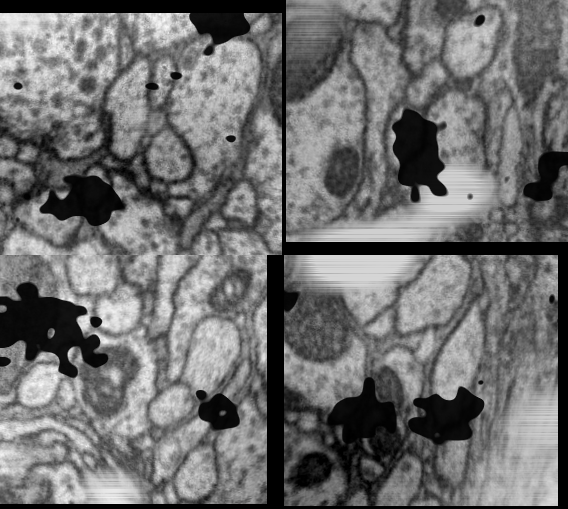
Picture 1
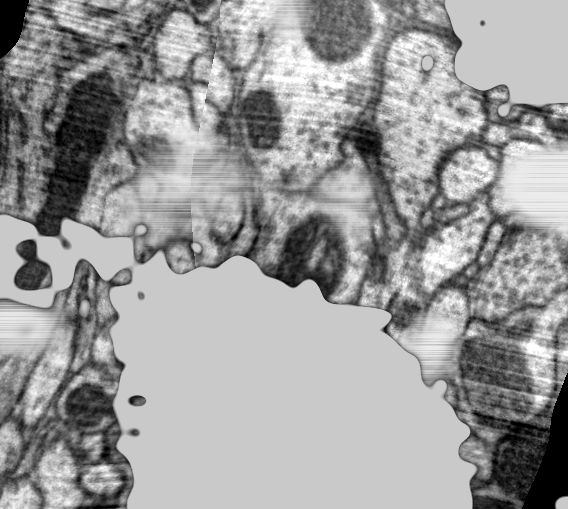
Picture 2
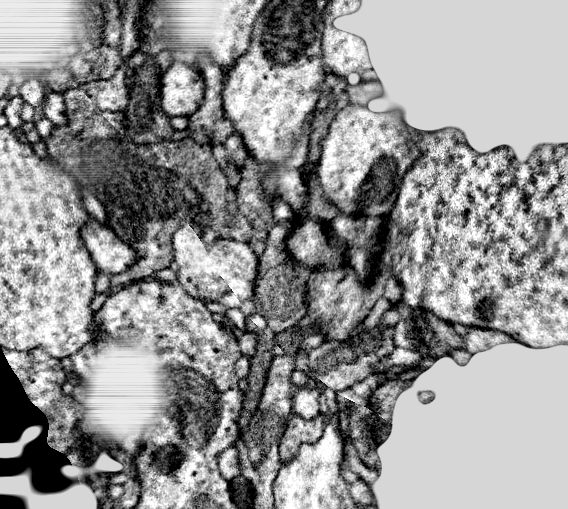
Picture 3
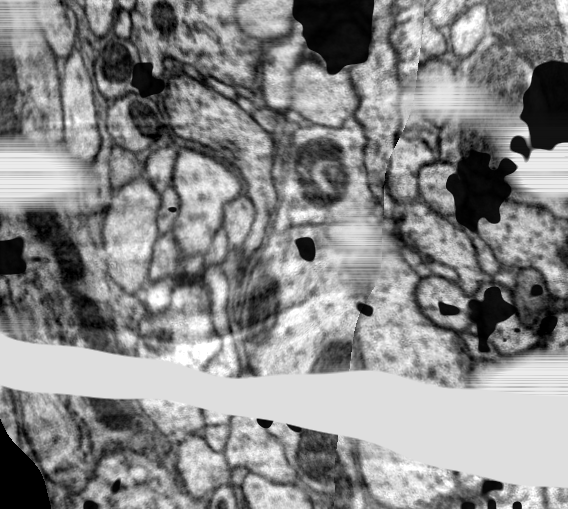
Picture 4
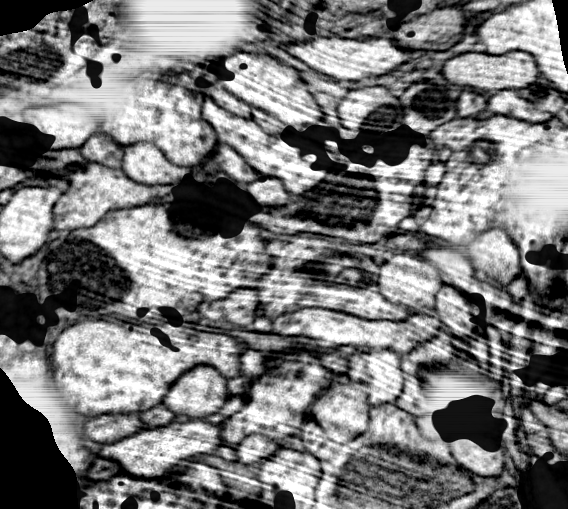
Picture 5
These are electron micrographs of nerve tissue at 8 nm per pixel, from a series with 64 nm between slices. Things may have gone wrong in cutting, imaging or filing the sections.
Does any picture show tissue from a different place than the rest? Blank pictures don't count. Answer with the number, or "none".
3

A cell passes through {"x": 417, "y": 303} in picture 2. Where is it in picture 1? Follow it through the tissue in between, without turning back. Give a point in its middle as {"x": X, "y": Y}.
{"x": 117, "y": 313}

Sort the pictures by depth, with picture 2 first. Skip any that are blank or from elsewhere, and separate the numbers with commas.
2, 4, 5, 1

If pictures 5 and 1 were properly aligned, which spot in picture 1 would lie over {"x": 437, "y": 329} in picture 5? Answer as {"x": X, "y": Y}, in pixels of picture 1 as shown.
{"x": 156, "y": 381}

